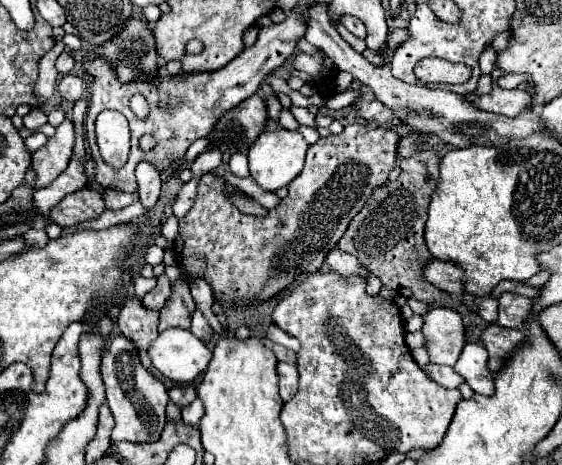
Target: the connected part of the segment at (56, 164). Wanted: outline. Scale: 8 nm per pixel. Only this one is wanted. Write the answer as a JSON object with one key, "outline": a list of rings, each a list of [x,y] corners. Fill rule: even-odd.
{"outline":[[[65,118],[57,128],[57,134],[49,138],[47,144],[33,154],[31,170],[35,172],[35,178],[37,178],[33,184],[35,190],[51,186],[53,180],[67,168],[73,152],[73,144],[75,144],[73,122]]]}

